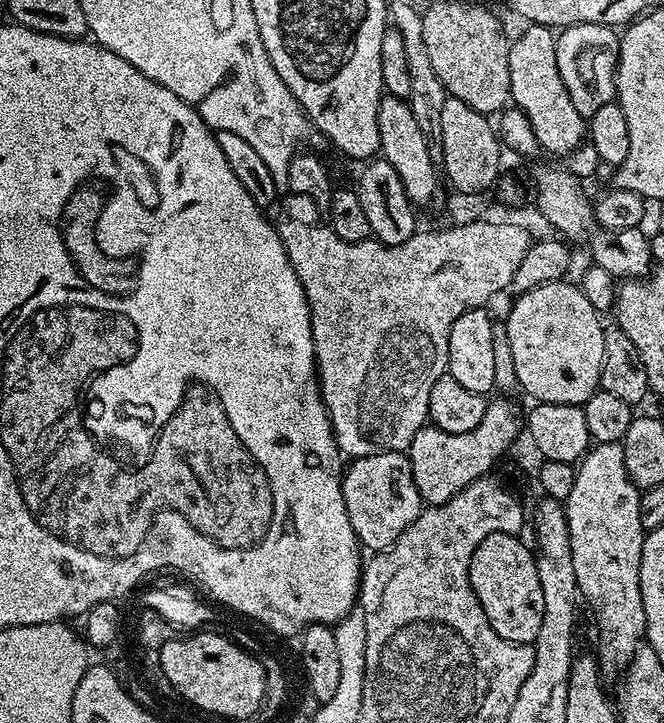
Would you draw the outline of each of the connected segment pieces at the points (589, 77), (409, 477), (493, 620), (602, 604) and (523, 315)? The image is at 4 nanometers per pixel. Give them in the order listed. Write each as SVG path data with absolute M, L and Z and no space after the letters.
M600 23L569 25L559 31L555 53L558 59L559 76L577 112L586 118L593 116L600 106L609 104L615 99L620 41L617 31L611 25Z
M383 452L357 456L349 464L352 465L349 468L347 465L340 489L346 502L346 514L350 514L350 526L354 526L354 534L365 549L389 548L422 511L411 463L404 452Z
M505 532L486 534L482 542L478 542L478 550L474 550L474 558L470 558L470 586L490 622L494 626L494 634L506 638L515 644L535 645L538 629L542 627L542 582L538 579L538 566L533 549L520 541L519 535L511 536Z
M593 443L575 465L576 477L570 498L563 501L566 522L570 530L570 554L574 562L574 574L580 587L580 596L596 608L596 624L600 627L600 670L605 677L623 673L638 651L636 640L645 639L646 606L642 606L640 567L645 531L642 513L638 511L641 489L636 487L626 470L623 443Z
M549 280L529 292L515 297L512 309L508 312L508 331L511 353L514 354L514 367L517 382L521 389L528 391L533 401L542 404L579 404L584 405L600 386L600 371L604 357L604 330L600 324L601 313L590 304L586 294L574 283L564 280Z

